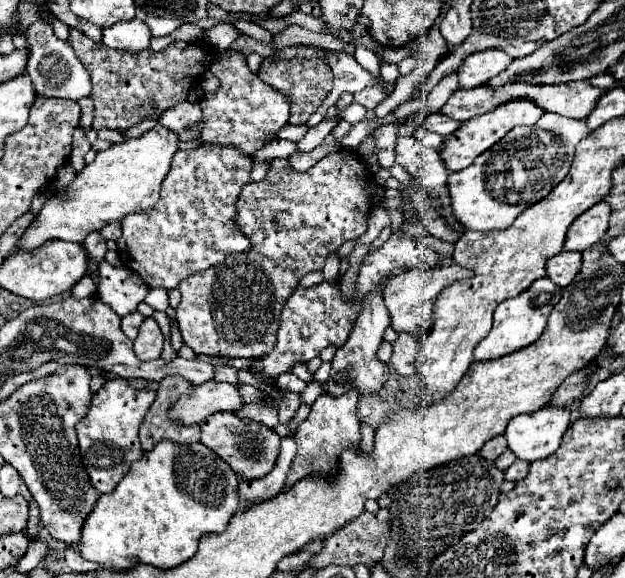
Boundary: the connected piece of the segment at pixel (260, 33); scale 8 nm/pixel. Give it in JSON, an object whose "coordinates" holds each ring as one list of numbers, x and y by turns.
{"coordinates":[[236,20,236,22,234,22,234,26,236,26,238,30,244,30,248,36,252,36,252,38,256,38,256,40,262,40,262,42,270,42,270,40,272,40,272,34,270,34,266,28,262,28,262,26,254,24,254,22]]}

